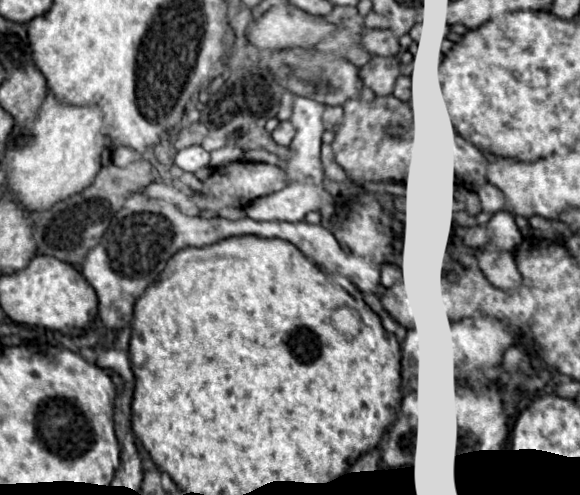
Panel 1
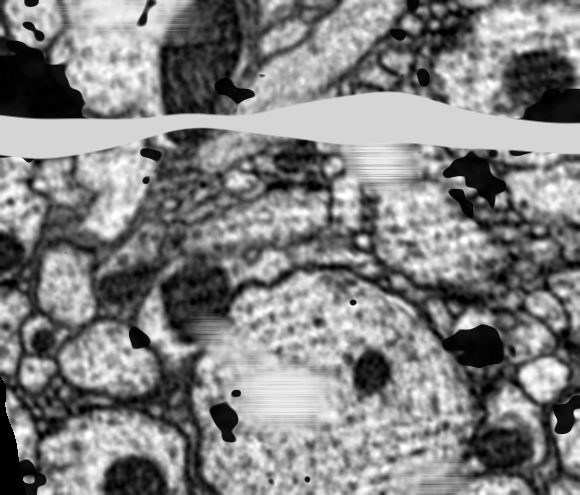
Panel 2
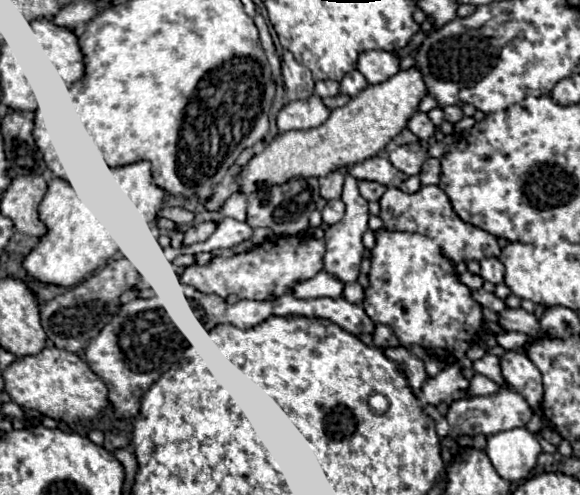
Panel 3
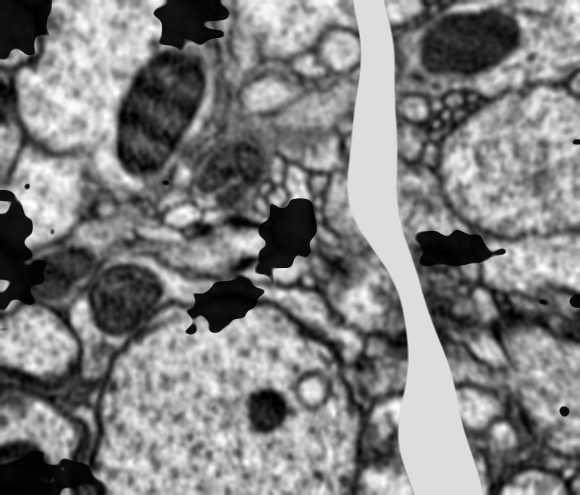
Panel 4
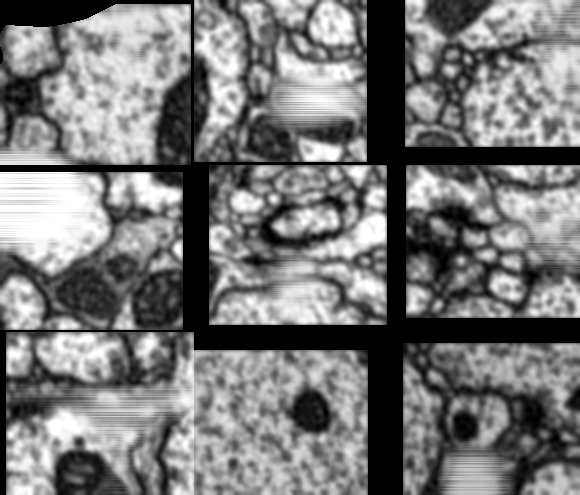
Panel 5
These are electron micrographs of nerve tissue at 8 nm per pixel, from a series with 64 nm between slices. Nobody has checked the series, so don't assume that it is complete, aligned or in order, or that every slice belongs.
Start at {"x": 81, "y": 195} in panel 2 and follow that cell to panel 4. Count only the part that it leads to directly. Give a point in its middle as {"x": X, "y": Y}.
{"x": 0, "y": 145}

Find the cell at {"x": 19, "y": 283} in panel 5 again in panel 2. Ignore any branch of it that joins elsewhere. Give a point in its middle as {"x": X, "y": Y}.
{"x": 66, "y": 287}

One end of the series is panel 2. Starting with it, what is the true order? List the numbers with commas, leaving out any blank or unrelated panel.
2, 3, 4, 1, 5

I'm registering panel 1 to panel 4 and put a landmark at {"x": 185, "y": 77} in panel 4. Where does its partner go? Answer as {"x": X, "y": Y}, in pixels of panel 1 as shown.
{"x": 191, "y": 18}

